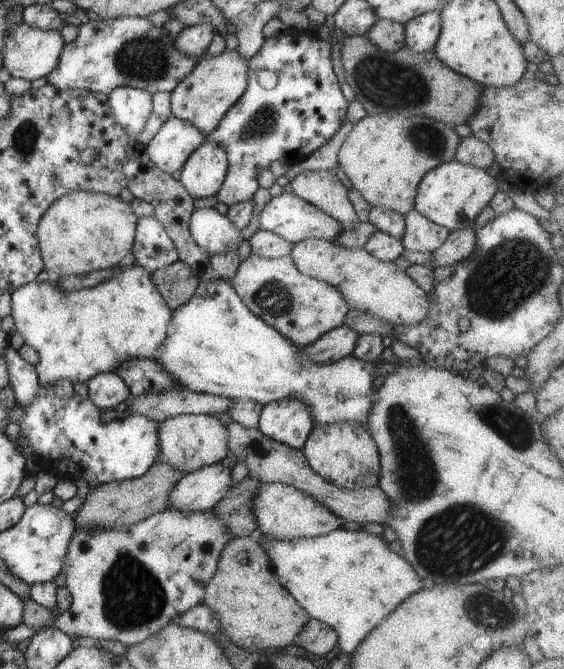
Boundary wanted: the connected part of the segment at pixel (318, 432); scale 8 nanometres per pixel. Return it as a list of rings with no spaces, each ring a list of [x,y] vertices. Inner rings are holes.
[[[334,422],[316,424],[304,443],[302,454],[308,466],[329,483],[344,489],[364,489],[379,484],[381,458],[372,435],[364,424]]]

